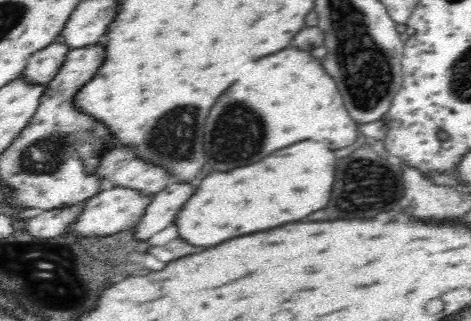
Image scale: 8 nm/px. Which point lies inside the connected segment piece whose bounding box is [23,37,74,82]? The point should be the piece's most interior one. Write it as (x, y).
(44, 64)

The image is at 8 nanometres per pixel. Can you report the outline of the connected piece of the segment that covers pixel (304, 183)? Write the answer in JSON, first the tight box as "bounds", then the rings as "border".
{"bounds":[178,140,336,246],"border":[[[314,140],[276,150],[270,158],[230,172],[210,174],[178,214],[180,236],[190,244],[216,246],[226,240],[302,220],[330,204],[336,182],[336,154]]]}

